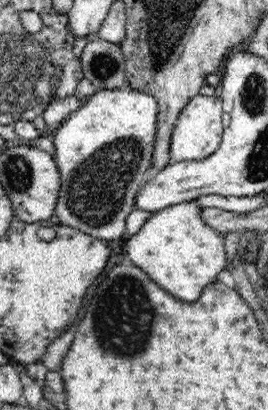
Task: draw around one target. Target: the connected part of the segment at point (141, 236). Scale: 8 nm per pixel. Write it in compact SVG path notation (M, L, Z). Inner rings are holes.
M197 200L184 202L154 212L137 233L127 241L127 253L133 264L145 270L159 286L163 286L173 296L187 302L195 301L202 289L217 280L217 273L226 267L227 251L224 235L207 224L204 219L204 208Z

